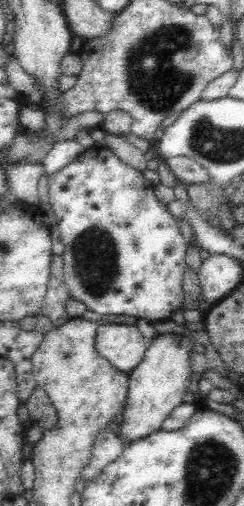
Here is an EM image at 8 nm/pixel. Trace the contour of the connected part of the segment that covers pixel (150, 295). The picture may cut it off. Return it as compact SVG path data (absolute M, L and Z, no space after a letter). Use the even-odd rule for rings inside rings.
M90 147L86 149L75 161L68 163L59 171L49 175L49 194L46 198L51 203L54 211L57 227L61 241L64 245L64 284L68 289L72 299L77 299L85 304L85 307L97 315L125 315L135 318L145 318L155 321L164 321L171 318L172 313L181 308L184 293L182 290L183 275L187 264L185 264L185 254L187 245L181 236L177 219L171 216L167 206L157 200L154 193L154 186L151 184L141 170L133 169L125 165L109 147Z

